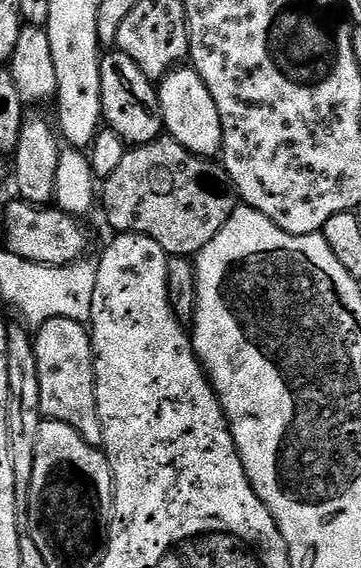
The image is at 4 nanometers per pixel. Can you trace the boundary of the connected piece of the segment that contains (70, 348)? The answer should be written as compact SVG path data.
M66 317L51 319L35 328L34 357L38 357L38 390L42 392L41 416L54 423L70 425L92 447L100 447L102 437L102 421L96 408L96 374L94 373L94 357L92 336L89 328L78 321L70 321Z

